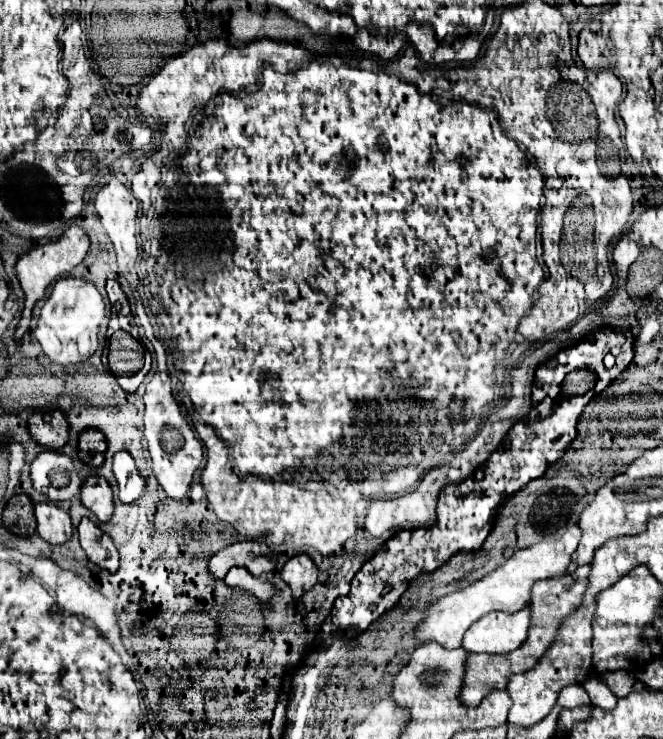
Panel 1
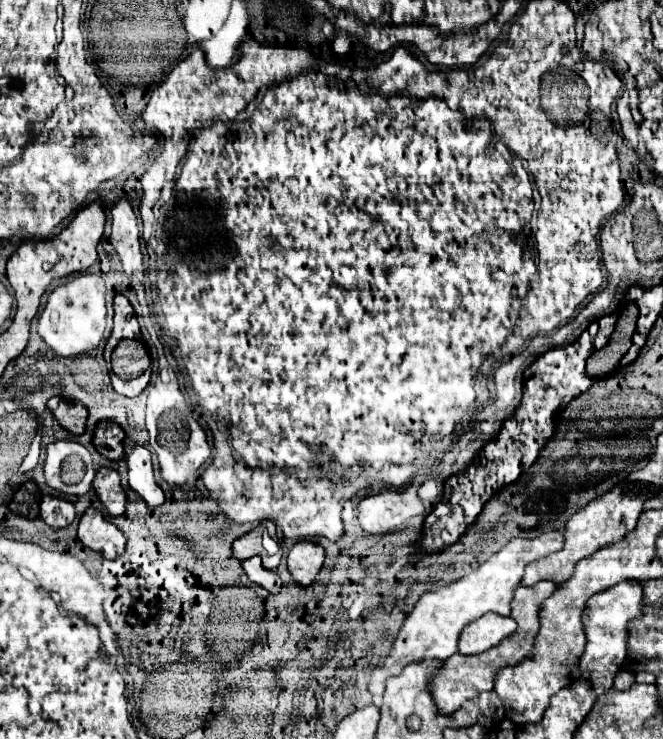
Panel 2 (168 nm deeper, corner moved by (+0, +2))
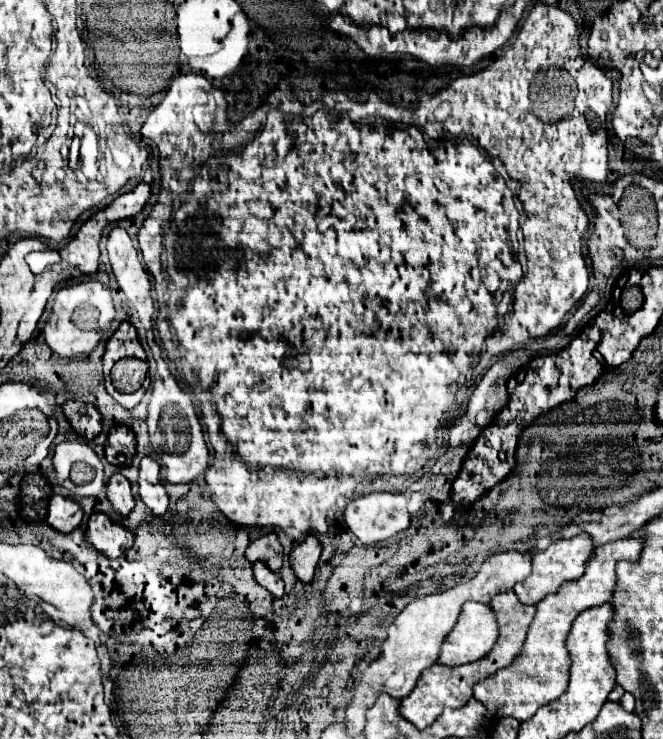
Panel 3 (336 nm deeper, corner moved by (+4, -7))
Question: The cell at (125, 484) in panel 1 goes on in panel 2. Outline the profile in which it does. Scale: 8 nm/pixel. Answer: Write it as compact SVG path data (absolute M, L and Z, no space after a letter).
M134 447L134 451L126 457L128 463L128 479L130 487L150 505L158 507L164 503L164 491L154 479L154 469L152 469L152 459L150 451L146 447Z

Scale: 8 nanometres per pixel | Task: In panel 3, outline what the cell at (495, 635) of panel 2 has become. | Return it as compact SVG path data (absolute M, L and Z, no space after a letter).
M468 602L468 606L464 606L464 614L460 614L460 622L456 622L454 630L444 640L438 664L460 666L476 662L492 650L496 640L498 622L492 610L484 604Z

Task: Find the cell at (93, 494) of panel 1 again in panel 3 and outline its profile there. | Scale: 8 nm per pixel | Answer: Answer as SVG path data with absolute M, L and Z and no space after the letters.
M114 474L106 482L106 492L108 492L108 500L112 502L114 510L120 516L128 516L132 512L134 496L132 496L132 490L130 490L130 482L122 474Z

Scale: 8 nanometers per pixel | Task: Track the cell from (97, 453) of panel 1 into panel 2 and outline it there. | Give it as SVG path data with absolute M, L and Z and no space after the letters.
M108 421L108 423L98 423L96 433L94 433L94 445L100 451L100 455L118 461L124 457L124 431L118 423Z

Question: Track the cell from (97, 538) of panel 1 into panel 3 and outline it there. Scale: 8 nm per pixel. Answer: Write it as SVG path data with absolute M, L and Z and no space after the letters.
M96 512L88 520L84 542L94 546L106 558L118 558L132 546L132 534L124 526L114 524L106 514Z

